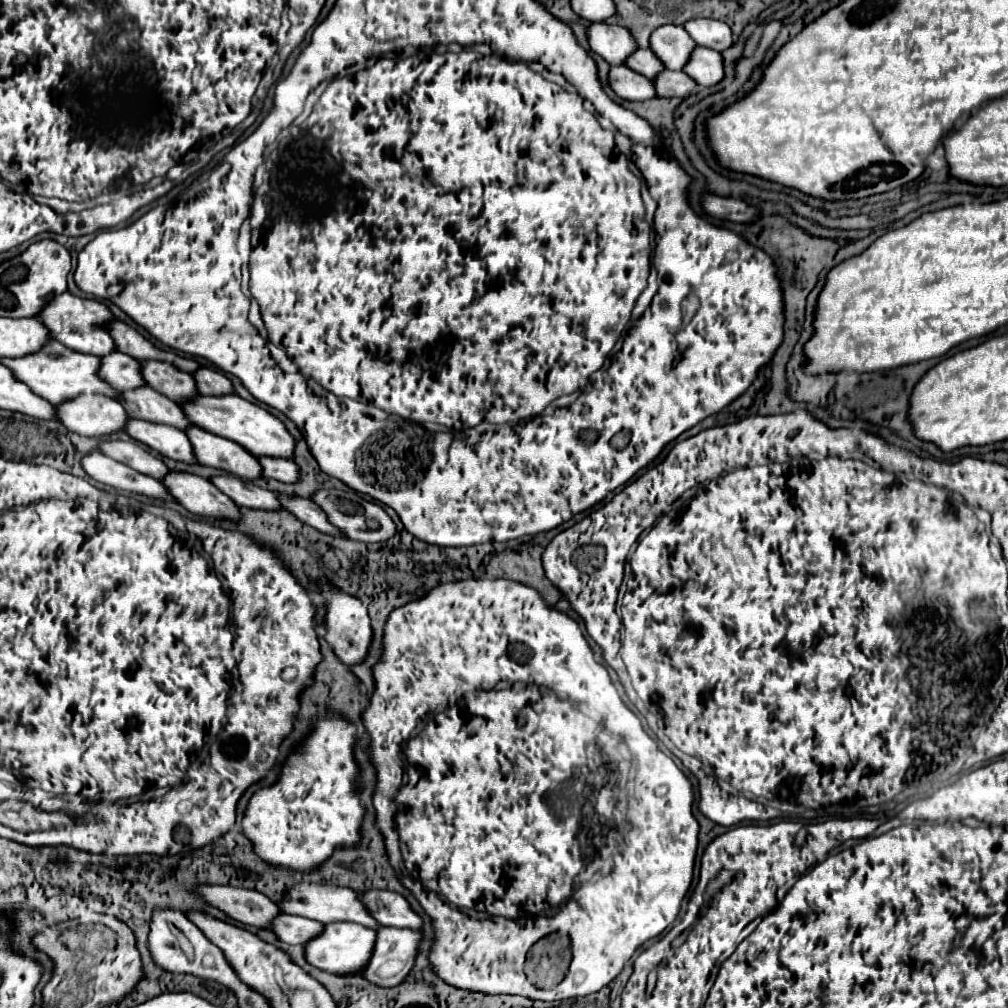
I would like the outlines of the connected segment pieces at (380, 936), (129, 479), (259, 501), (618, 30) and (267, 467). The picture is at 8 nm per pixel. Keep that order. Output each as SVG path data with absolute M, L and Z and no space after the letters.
M379 927L373 955L359 975L379 987L401 983L413 967L419 939L421 933L413 929Z
M89 451L87 455L81 457L81 467L85 469L85 473L109 487L115 489L123 489L123 491L133 491L133 493L141 493L147 497L159 497L159 499L171 499L165 491L165 487L157 481L151 479L107 455L103 455L101 451Z
M217 475L209 479L221 493L225 493L229 499L233 499L241 507L251 509L279 509L279 501L273 491L261 489L253 485L251 481L239 479L235 475Z
M591 23L591 27L587 27L587 41L591 51L601 55L609 65L623 65L623 59L635 51L631 33L619 25Z
M255 457L261 465L261 473L263 477L271 477L271 479L277 479L277 481L285 481L285 483L295 483L297 479L297 465L289 459L283 459L283 457Z

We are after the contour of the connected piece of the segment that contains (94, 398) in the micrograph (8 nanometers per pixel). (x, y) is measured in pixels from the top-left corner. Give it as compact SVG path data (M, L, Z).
M83 393L55 405L55 417L69 431L87 437L117 433L127 421L127 413L121 403L101 393Z

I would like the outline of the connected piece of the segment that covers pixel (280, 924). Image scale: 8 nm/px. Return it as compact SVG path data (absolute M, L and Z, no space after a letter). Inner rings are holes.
M277 915L269 927L269 931L273 931L277 939L287 945L303 945L311 939L311 935L317 935L319 929L323 929L321 923L295 915Z

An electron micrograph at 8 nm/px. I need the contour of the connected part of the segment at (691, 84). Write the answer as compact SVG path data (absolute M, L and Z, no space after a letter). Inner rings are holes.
M661 71L655 79L655 95L657 97L685 97L695 89L695 81L689 79L683 71Z

